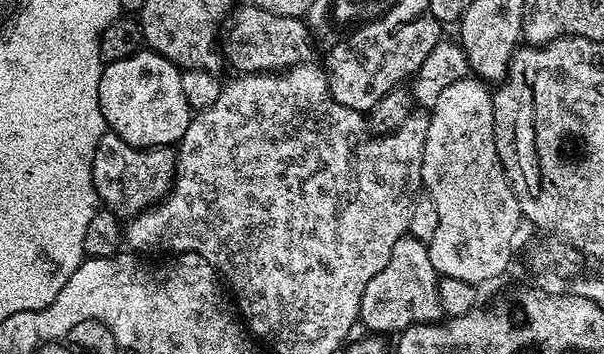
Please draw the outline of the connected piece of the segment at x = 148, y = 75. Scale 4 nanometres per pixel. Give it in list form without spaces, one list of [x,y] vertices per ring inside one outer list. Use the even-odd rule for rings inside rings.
[[[149,48],[140,49],[124,60],[107,62],[103,65],[98,85],[98,103],[109,133],[120,136],[120,140],[128,144],[143,148],[173,147],[181,142],[192,117],[188,100],[184,100],[184,92],[180,89],[179,67],[173,66],[164,56]]]

